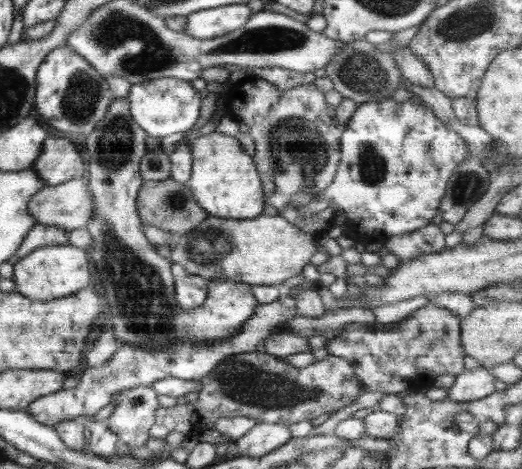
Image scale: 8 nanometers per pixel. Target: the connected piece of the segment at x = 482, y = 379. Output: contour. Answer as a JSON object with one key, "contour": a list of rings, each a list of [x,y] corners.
{"contour":[[[489,367],[464,369],[456,375],[452,386],[447,388],[447,396],[453,398],[454,402],[479,400],[496,391],[494,387],[496,379]]]}

